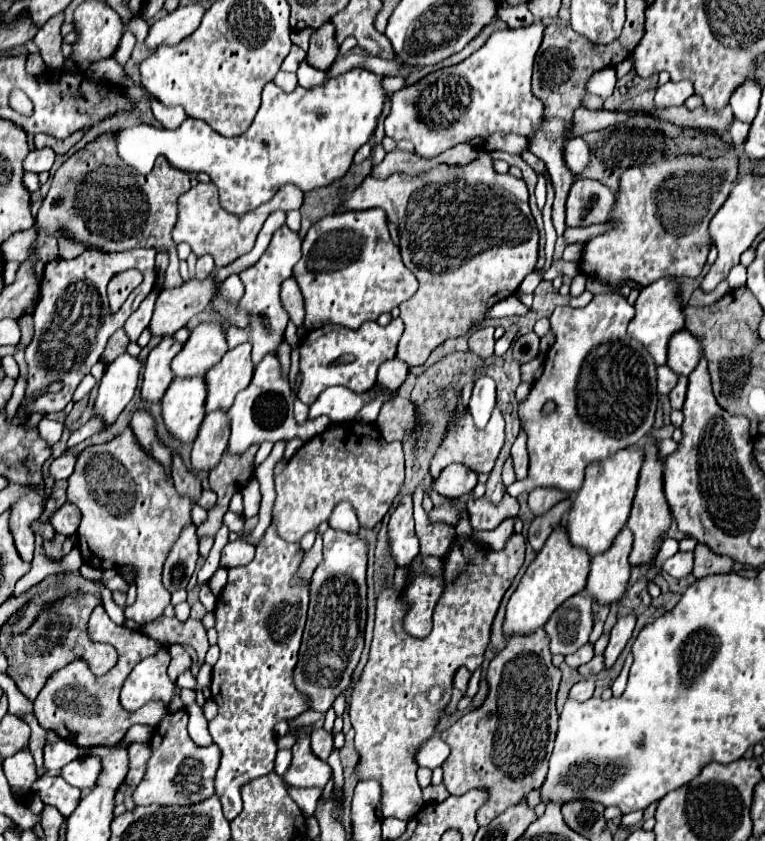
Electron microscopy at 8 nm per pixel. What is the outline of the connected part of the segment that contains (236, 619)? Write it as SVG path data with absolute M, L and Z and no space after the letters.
M270 525L262 543L256 547L254 561L246 567L228 569L228 583L218 597L216 631L220 659L212 667L210 683L218 715L208 721L208 731L222 751L214 795L220 799L228 821L242 811L240 787L274 771L278 751L274 725L294 719L308 709L308 697L292 685L292 669L298 661L308 611L308 585L292 587L290 579L300 567L302 557L304 551L300 545L276 537Z

